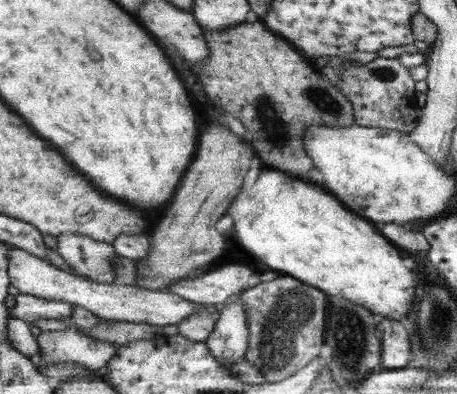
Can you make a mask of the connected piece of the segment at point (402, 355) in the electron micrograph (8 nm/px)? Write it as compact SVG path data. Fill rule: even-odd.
M379 318L377 321L377 329L381 333L379 335L381 341L381 364L387 370L399 370L409 367L412 359L411 354L411 336L406 332L406 328L399 320L390 320L390 318Z

